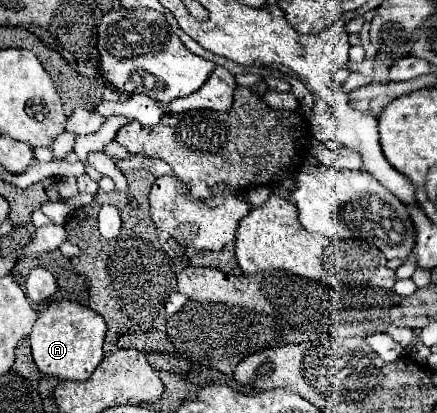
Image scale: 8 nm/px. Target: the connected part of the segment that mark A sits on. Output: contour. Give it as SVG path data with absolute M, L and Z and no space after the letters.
M63 300L41 310L29 334L29 344L33 360L43 374L55 376L59 380L87 380L103 360L103 338L105 320L99 314L77 302Z

